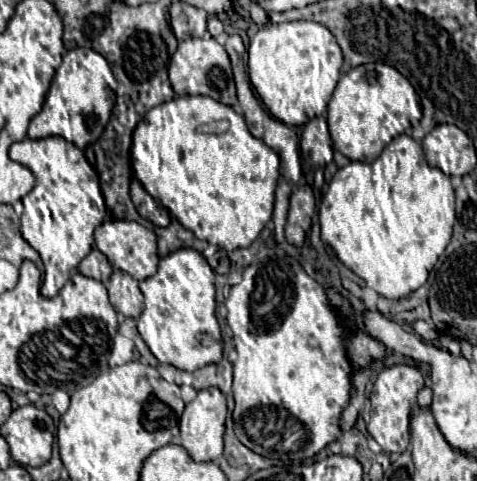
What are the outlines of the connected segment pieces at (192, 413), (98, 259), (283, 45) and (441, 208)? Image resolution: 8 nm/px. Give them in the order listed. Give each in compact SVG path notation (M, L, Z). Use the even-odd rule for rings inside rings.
M217 387L201 389L197 397L185 405L185 411L179 419L179 445L183 445L195 461L213 461L223 453L223 433L225 433L225 415L227 405L225 397Z
M93 249L81 263L79 263L79 273L85 277L91 277L106 284L113 272L107 258L99 249Z
M289 21L265 25L249 43L249 79L263 103L267 105L267 109L271 111L271 115L287 125L305 125L311 117L315 117L315 113L325 113L327 103L331 99L331 91L335 89L335 83L339 79L341 63L343 55L337 47L335 37L329 29L315 21ZM317 65L323 67L323 75L319 75L319 71L315 69ZM325 71L329 71L331 75L325 75Z
M397 135L373 165L351 161L341 167L333 175L319 205L321 240L325 248L328 245L335 257L354 273L355 278L348 279L360 287L375 289L387 299L407 297L427 281L439 253L445 251L452 237L456 222L455 191L451 187L451 178L441 169L427 165L421 145L409 135Z

